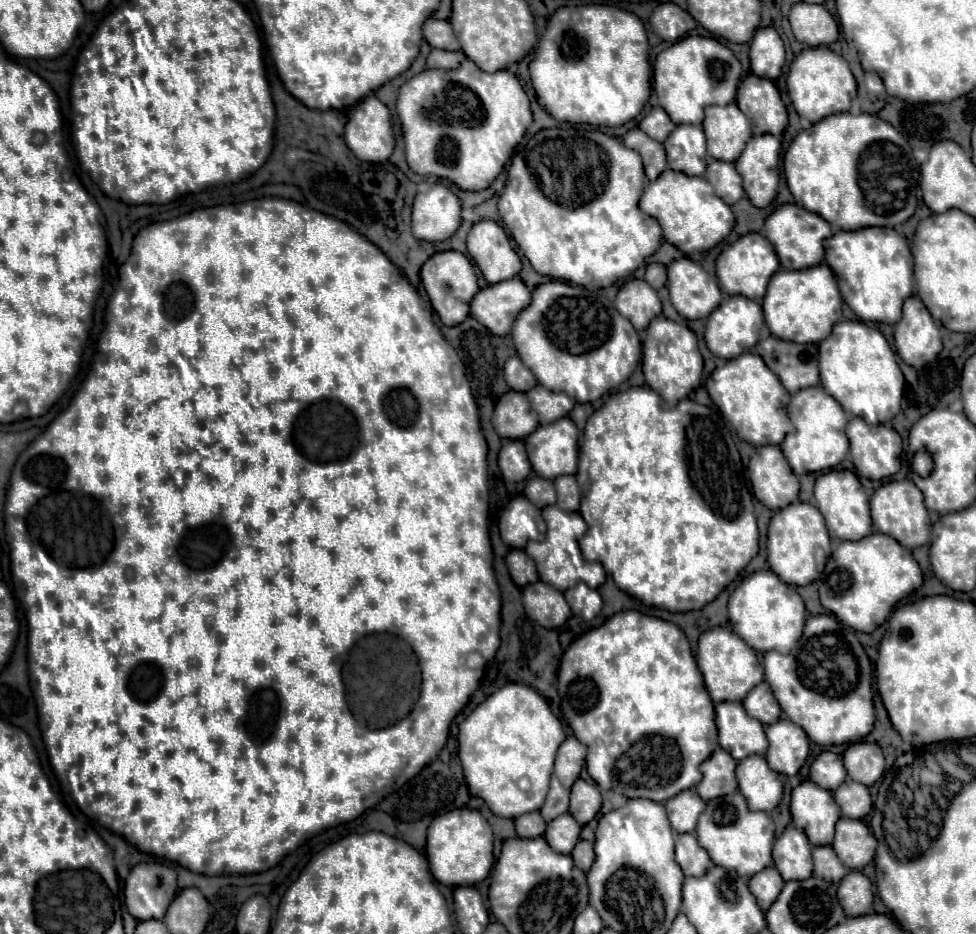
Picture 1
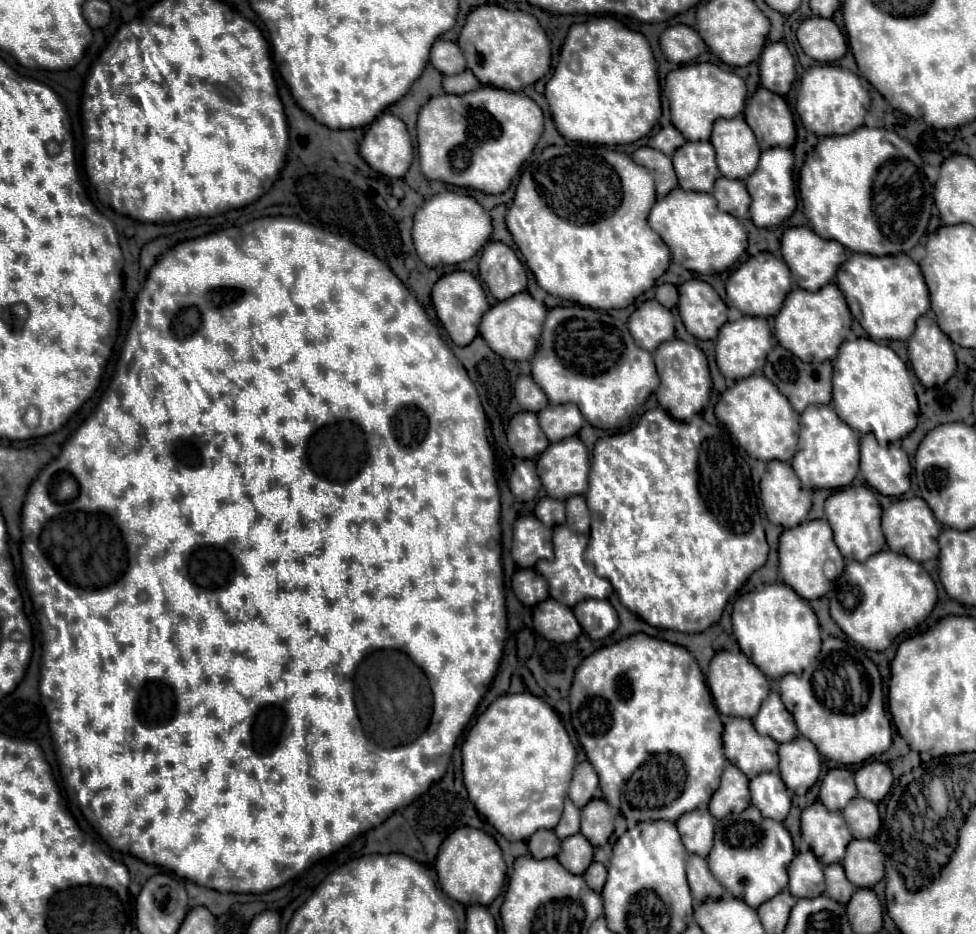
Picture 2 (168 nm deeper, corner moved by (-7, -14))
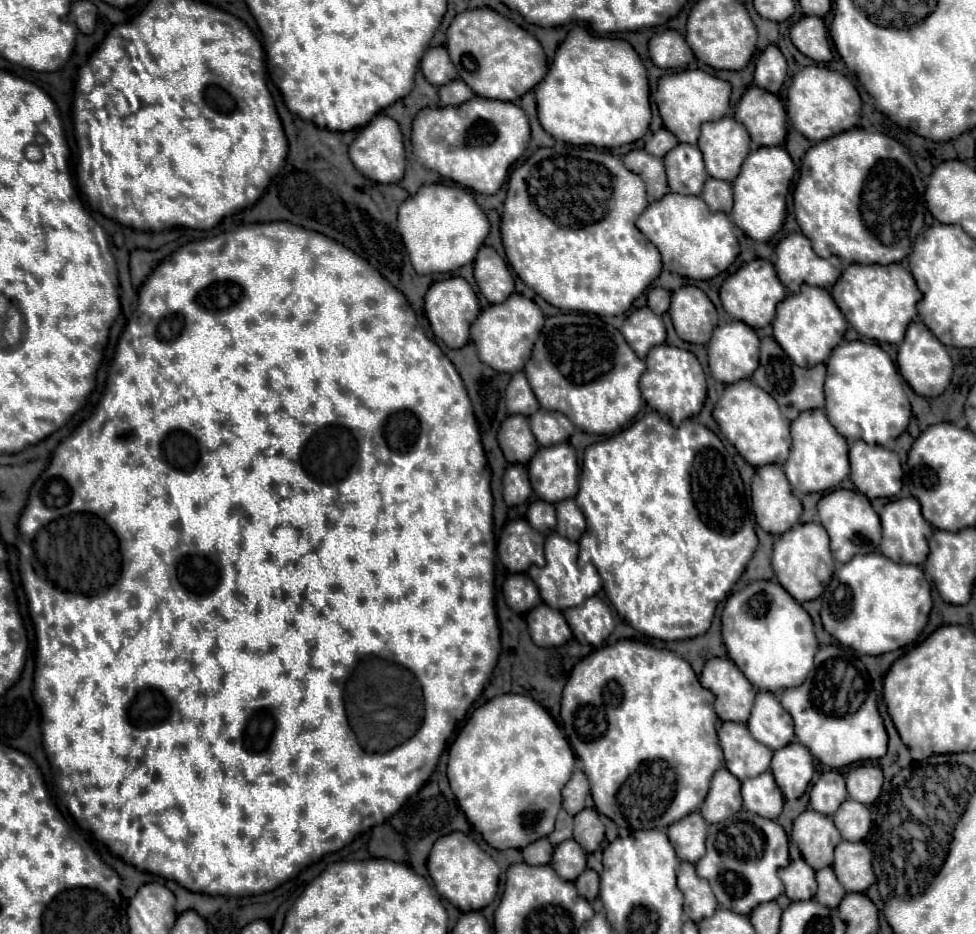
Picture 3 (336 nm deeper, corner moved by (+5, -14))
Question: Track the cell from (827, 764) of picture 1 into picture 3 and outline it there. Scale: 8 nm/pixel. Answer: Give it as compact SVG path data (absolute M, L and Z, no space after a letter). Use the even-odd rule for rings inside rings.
M837 771L823 773L811 789L811 807L823 815L833 815L845 799L845 777Z

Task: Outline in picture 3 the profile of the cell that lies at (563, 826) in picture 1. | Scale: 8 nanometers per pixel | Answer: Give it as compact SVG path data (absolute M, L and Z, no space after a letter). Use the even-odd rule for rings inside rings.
M575 839L563 841L555 847L551 867L555 867L557 875L567 881L575 881L587 869L587 853L575 843Z

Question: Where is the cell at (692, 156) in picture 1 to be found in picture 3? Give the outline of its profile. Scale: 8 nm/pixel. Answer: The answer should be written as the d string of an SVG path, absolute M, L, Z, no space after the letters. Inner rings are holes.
M679 143L665 155L665 169L669 189L673 193L701 195L707 171L703 167L703 157L697 147Z

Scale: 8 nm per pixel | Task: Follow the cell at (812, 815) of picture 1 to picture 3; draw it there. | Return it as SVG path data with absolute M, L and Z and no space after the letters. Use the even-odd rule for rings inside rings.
M805 809L793 823L793 841L803 859L817 871L833 863L833 849L841 841L841 835L831 817Z

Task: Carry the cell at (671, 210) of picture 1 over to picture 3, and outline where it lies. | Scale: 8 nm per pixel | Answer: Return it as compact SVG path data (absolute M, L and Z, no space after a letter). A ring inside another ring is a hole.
M667 193L663 199L653 201L647 207L647 211L643 211L643 215L637 219L637 227L659 249L659 253L663 257L663 269L669 269L671 273L677 273L681 277L703 279L703 281L713 279L719 273L727 271L731 267L731 263L737 259L737 255L739 255L739 241L737 241L737 237L733 233L733 223L729 221L729 217L725 213L721 213L721 211L719 213L709 211L709 207L697 195Z

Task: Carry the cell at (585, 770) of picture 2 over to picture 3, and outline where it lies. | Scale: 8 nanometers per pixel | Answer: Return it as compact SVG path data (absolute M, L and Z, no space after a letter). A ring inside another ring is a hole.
M581 769L573 771L569 783L563 789L563 809L573 817L585 809L585 797L589 795L589 781Z

